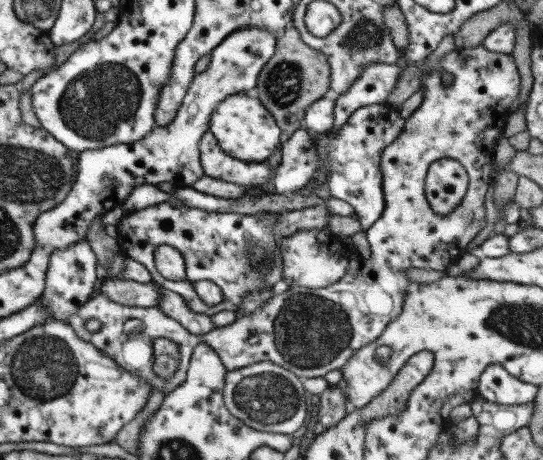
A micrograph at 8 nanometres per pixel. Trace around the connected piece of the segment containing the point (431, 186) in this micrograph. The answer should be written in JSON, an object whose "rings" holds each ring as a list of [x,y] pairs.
{"rings":[[[440,158],[428,166],[424,178],[426,200],[436,214],[450,214],[466,194],[466,172],[456,160]]]}

